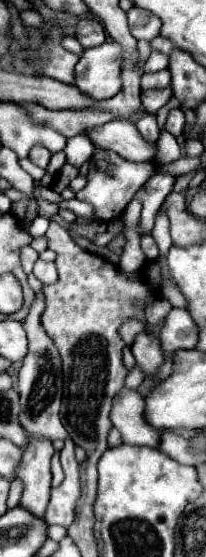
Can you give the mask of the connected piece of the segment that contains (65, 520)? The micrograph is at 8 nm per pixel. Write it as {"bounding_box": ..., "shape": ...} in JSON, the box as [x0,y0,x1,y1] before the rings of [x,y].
{"bounding_box":[46,439,80,527],"shape":[[[64,439],[64,447],[60,451],[60,463],[64,469],[64,481],[60,487],[52,489],[52,499],[46,511],[46,523],[70,527],[74,519],[74,503],[80,495],[80,477],[78,477],[78,461],[74,459],[74,443],[72,439]]]}

